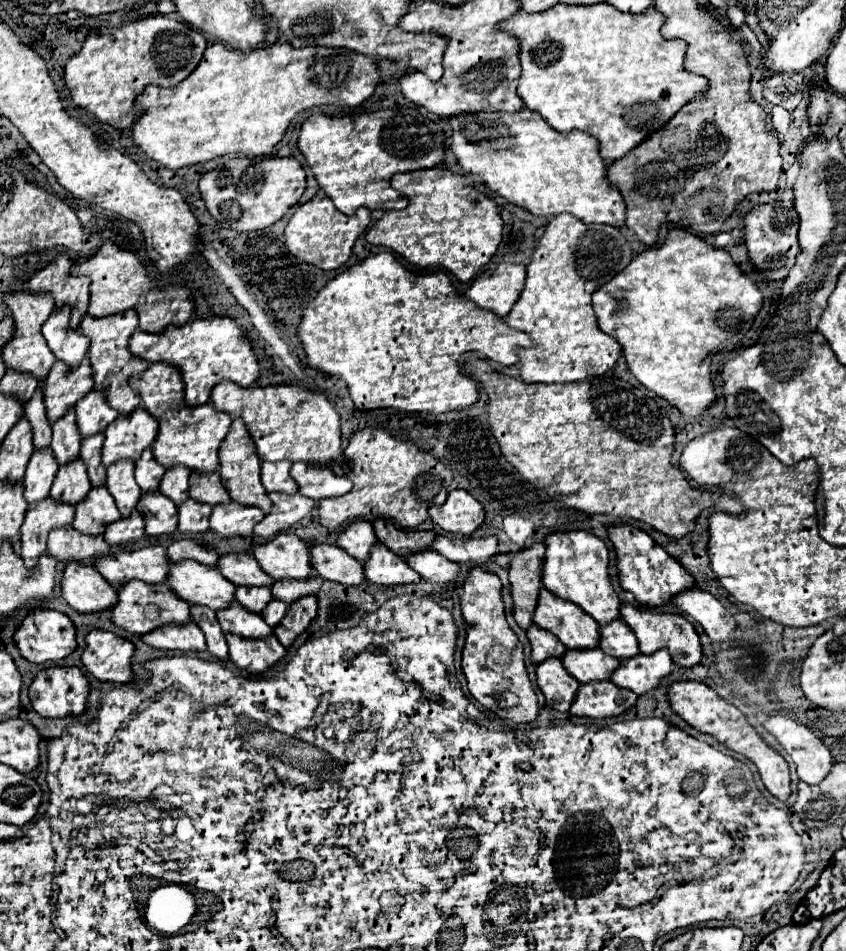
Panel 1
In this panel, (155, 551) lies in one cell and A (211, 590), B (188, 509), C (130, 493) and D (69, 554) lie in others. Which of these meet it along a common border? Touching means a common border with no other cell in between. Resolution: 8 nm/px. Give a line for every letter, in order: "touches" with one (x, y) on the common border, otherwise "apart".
A: touches (167, 573)
B: apart
C: apart
D: touches (104, 554)

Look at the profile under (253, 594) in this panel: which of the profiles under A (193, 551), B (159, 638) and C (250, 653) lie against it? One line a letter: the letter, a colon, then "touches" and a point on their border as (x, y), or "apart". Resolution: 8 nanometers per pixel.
A: apart
B: apart
C: apart

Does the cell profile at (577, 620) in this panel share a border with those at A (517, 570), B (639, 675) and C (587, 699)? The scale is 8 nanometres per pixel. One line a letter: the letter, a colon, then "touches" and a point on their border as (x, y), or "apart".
A: touches (536, 605)
B: apart
C: apart

